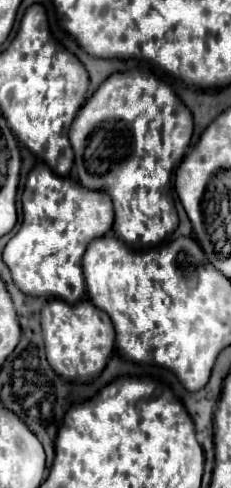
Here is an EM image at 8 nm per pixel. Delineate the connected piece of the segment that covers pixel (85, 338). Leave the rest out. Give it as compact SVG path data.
M51 299L41 309L41 327L49 365L57 375L71 383L89 383L105 369L115 343L115 331L109 315L93 307L91 301L69 305L61 299Z

